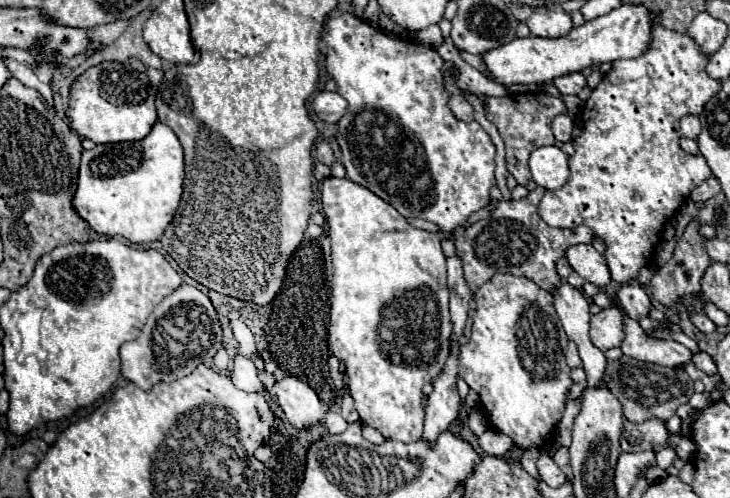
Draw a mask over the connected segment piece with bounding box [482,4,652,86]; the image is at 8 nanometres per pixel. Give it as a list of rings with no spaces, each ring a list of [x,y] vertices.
[[[622,4],[606,16],[600,16],[584,26],[572,28],[562,38],[514,38],[512,42],[488,50],[482,60],[488,68],[488,76],[504,86],[512,84],[542,84],[552,82],[556,76],[564,76],[570,72],[580,72],[586,66],[614,62],[618,58],[634,58],[646,50],[650,44],[652,30],[652,14],[644,6]]]

